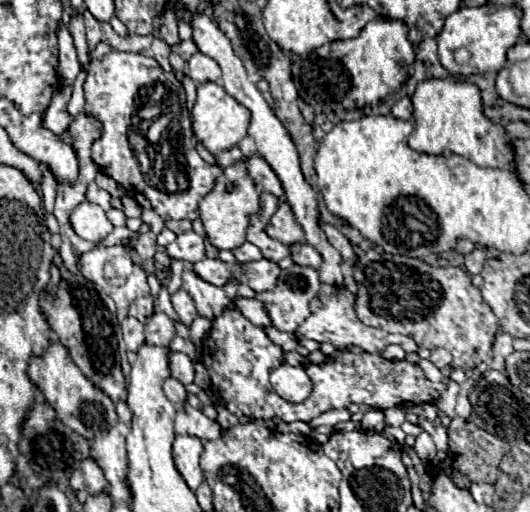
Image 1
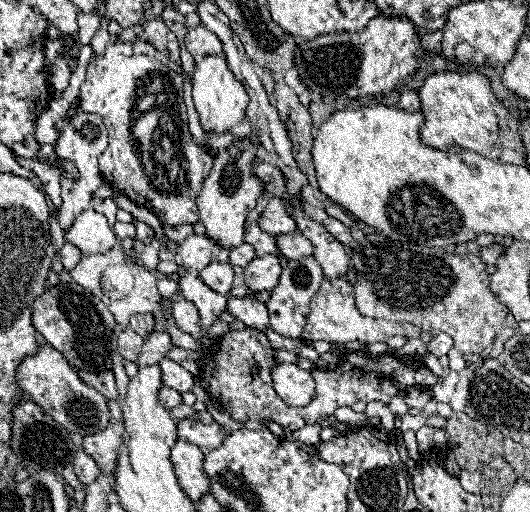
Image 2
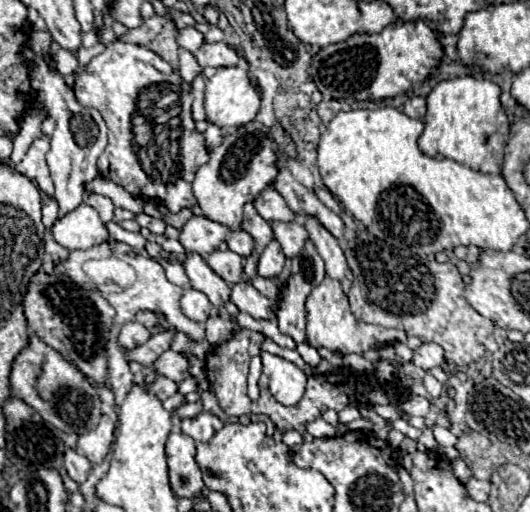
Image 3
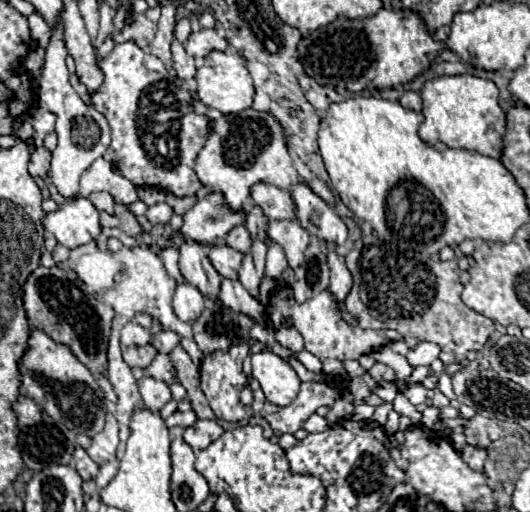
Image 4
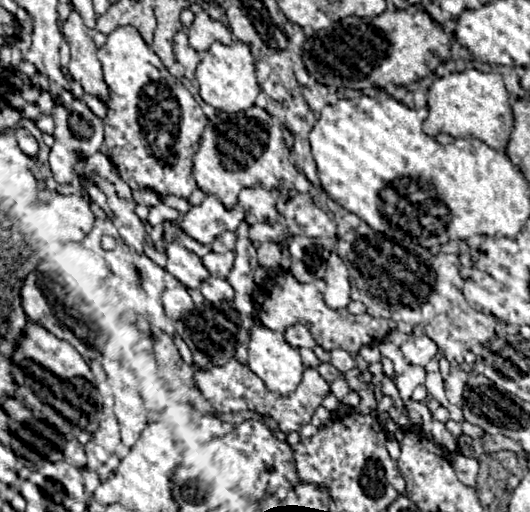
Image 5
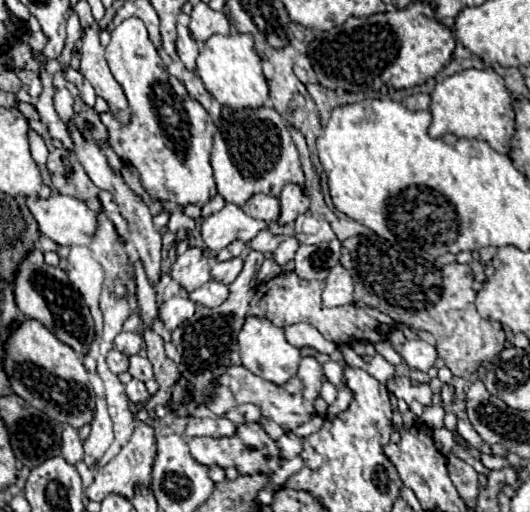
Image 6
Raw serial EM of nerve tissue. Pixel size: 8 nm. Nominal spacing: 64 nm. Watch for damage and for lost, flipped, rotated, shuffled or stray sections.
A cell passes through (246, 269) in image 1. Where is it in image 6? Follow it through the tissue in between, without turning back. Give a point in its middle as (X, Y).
(286, 251)

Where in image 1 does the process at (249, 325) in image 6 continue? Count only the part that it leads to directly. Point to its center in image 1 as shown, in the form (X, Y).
(293, 384)

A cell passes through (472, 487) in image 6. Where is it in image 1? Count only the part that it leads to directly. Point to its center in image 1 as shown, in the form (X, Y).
(483, 494)

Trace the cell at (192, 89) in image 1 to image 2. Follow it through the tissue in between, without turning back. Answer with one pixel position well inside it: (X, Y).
(195, 126)

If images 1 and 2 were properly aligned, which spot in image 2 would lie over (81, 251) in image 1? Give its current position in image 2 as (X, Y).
(83, 264)

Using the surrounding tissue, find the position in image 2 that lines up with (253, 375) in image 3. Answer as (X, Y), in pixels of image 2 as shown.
(252, 380)

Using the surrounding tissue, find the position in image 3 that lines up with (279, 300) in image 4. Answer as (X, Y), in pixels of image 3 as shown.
(281, 294)

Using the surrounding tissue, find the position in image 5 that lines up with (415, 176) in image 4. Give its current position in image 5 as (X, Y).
(414, 174)

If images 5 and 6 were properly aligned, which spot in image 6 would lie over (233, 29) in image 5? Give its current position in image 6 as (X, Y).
(230, 25)

